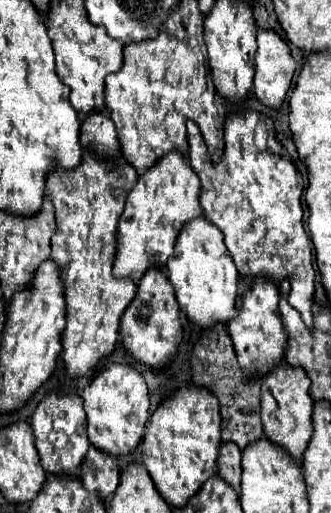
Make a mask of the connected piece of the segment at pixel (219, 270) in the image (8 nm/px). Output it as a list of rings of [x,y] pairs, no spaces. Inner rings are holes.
[[[199,216],[183,226],[165,266],[165,274],[175,288],[181,310],[201,328],[211,328],[215,322],[229,322],[237,314],[235,298],[239,272],[235,270],[233,258],[227,254],[223,232],[217,230],[217,226],[211,226],[207,218]]]

